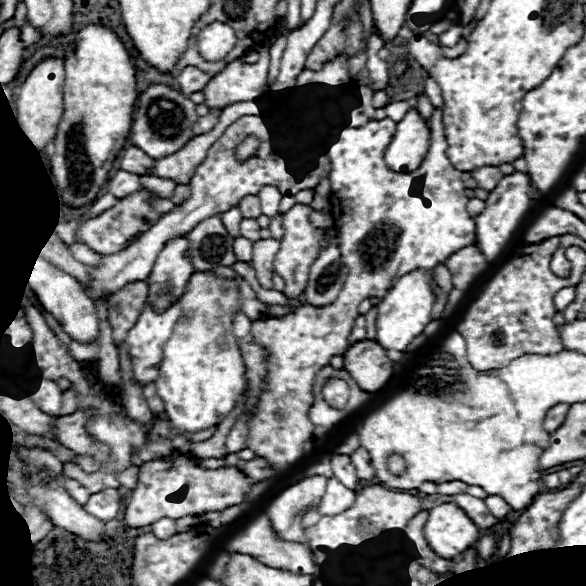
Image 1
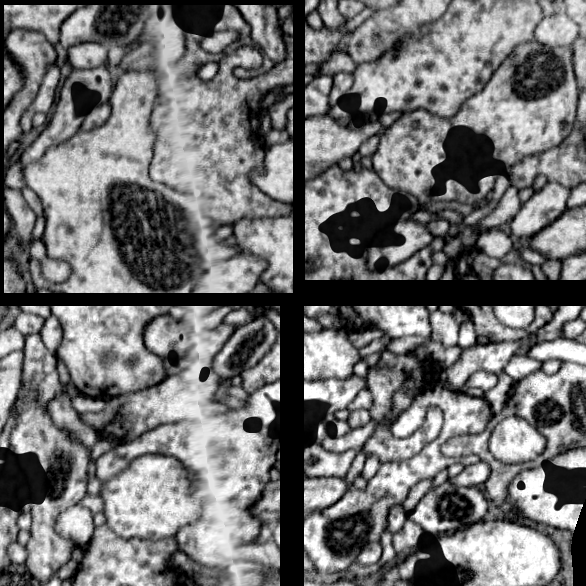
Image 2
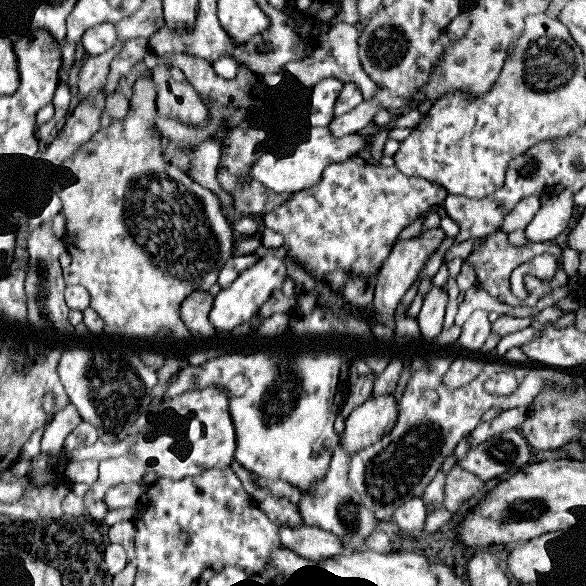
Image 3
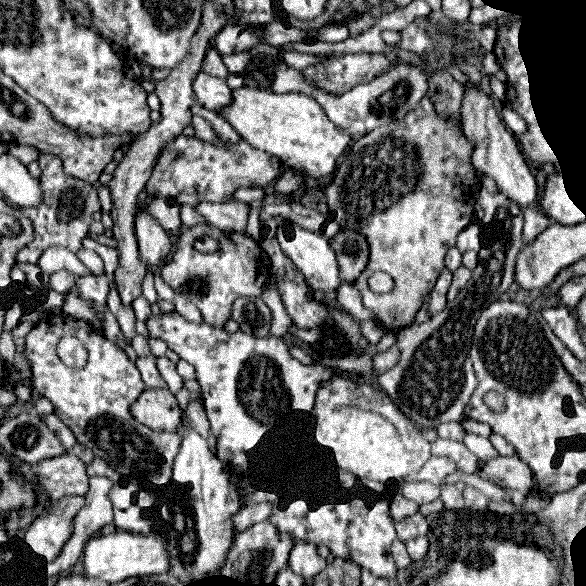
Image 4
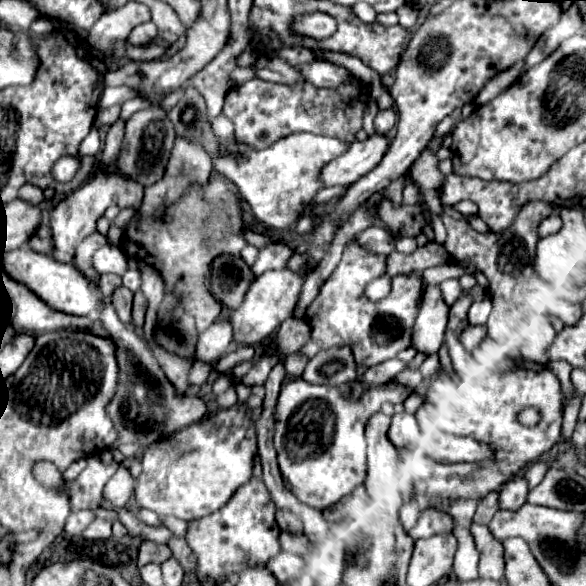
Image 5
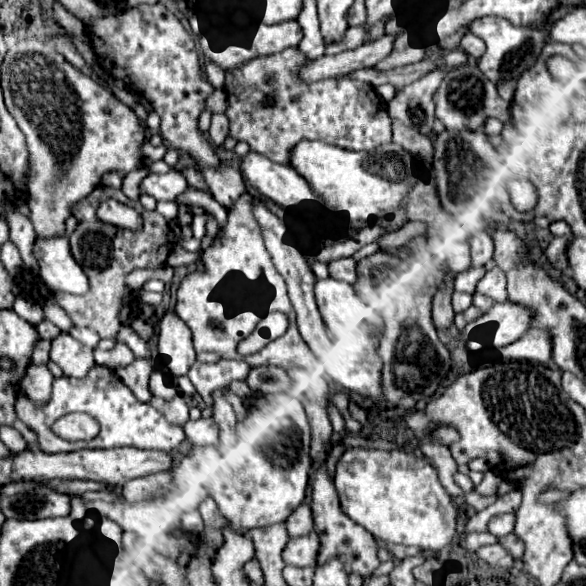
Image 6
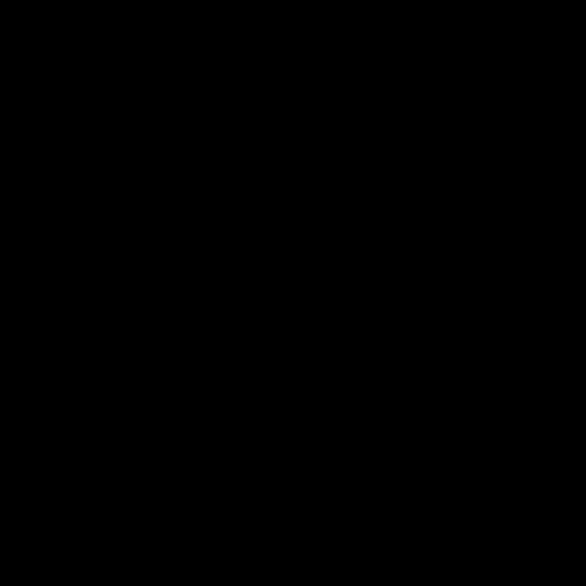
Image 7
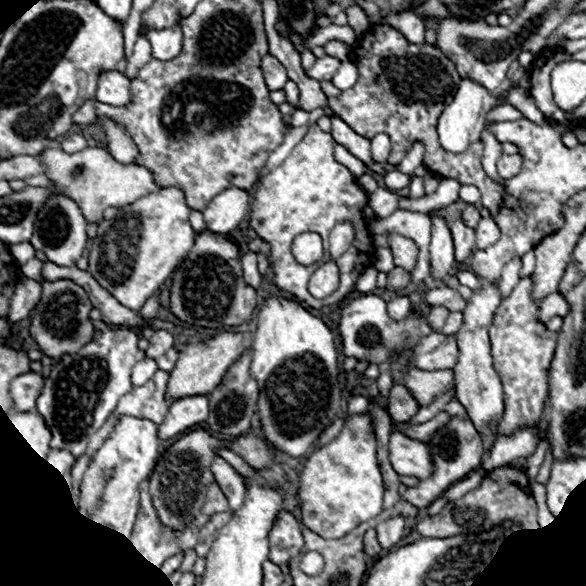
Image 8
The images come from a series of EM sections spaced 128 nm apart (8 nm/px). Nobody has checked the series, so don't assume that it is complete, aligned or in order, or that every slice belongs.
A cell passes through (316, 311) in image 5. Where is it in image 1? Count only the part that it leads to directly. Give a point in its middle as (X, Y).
(298, 245)

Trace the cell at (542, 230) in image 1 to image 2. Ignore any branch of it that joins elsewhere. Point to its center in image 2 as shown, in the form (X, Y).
(265, 29)

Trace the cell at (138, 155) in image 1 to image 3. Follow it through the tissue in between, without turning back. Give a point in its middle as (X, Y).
(460, 486)

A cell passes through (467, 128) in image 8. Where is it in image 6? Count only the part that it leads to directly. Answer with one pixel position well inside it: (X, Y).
(57, 269)

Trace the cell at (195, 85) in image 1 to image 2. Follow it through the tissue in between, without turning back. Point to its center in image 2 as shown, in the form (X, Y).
(474, 475)

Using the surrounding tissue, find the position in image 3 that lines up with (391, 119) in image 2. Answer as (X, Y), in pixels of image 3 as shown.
(406, 120)

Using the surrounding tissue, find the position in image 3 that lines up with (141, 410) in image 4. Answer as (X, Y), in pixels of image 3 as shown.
(401, 412)

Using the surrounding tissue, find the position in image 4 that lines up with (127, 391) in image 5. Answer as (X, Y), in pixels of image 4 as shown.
(450, 362)

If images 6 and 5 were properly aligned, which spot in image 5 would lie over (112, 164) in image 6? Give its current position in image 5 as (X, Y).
(495, 164)

